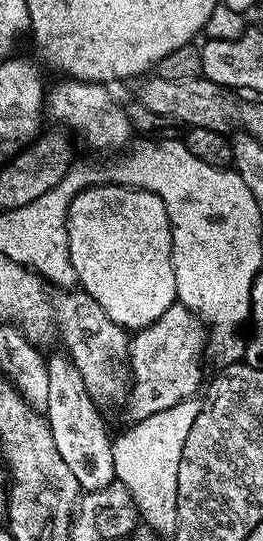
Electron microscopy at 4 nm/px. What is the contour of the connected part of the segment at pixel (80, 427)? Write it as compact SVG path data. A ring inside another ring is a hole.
M58 349L47 356L48 403L44 416L52 431L56 451L75 476L83 492L103 490L115 482L115 463L112 456L113 440L98 411L97 402L90 396L83 376L65 350ZM98 408L98 409L97 409Z

